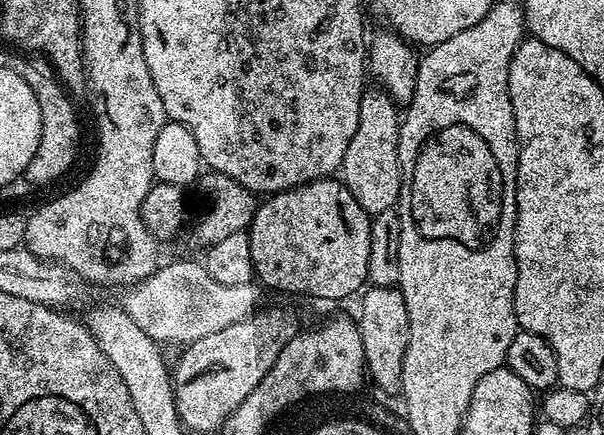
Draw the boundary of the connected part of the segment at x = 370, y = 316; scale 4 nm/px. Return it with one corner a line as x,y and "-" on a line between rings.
389,286
368,287
362,296
357,323
361,334
361,346
365,350
367,376
370,383
372,380
379,388
398,389
401,382
401,366
405,366
405,350
409,346
409,310
405,306
405,298
398,287

